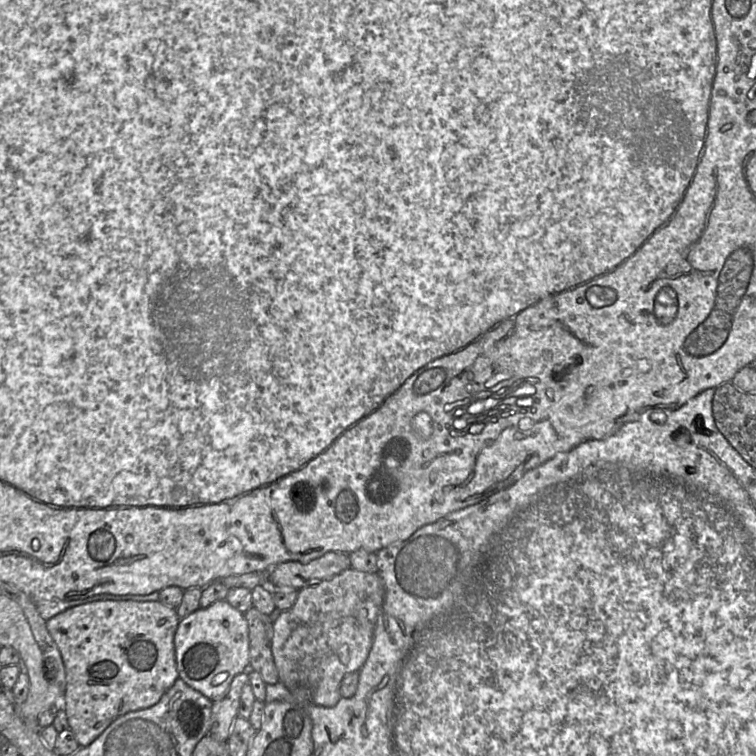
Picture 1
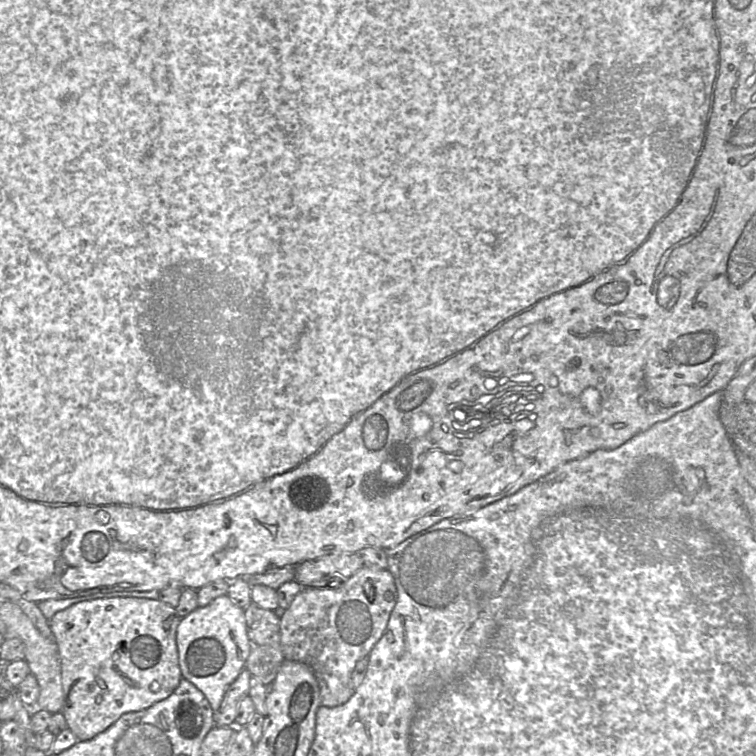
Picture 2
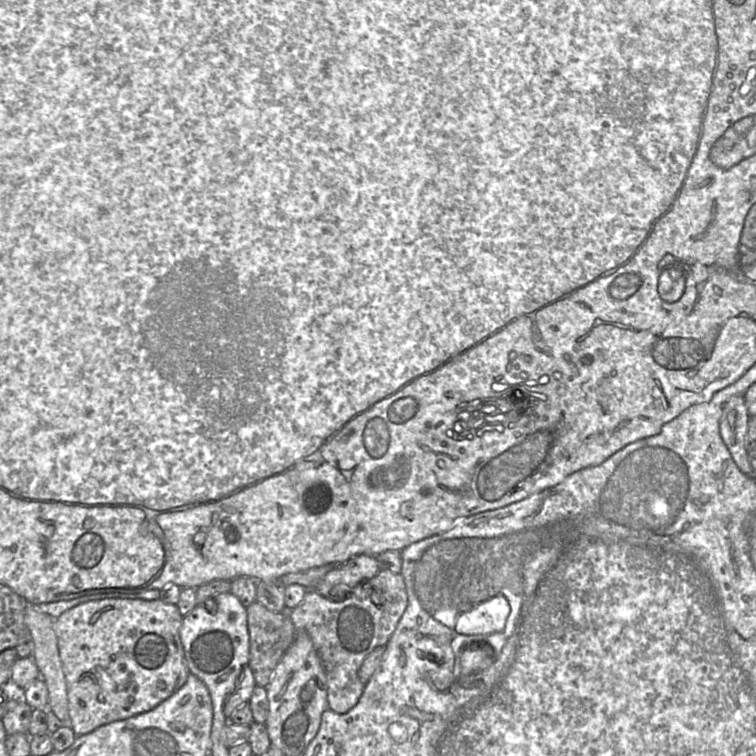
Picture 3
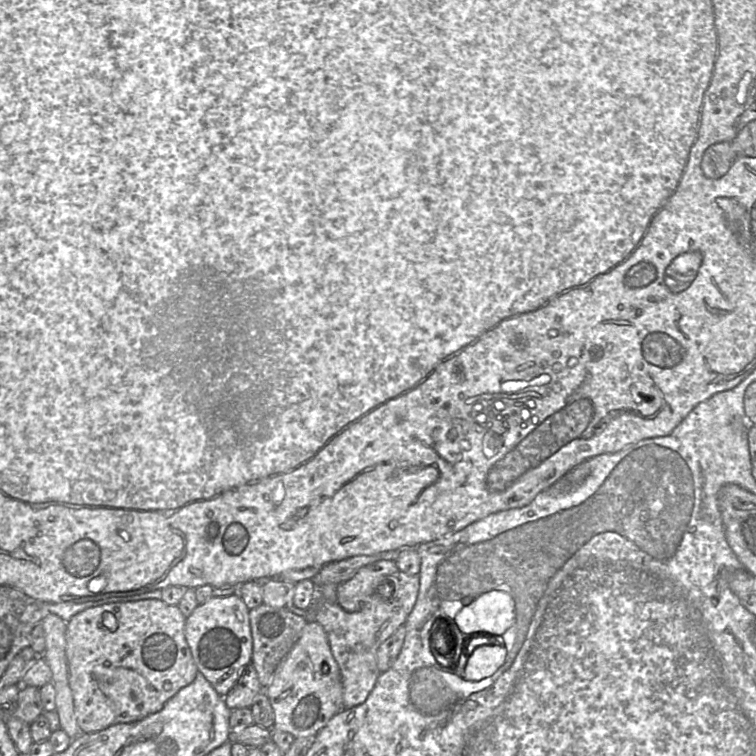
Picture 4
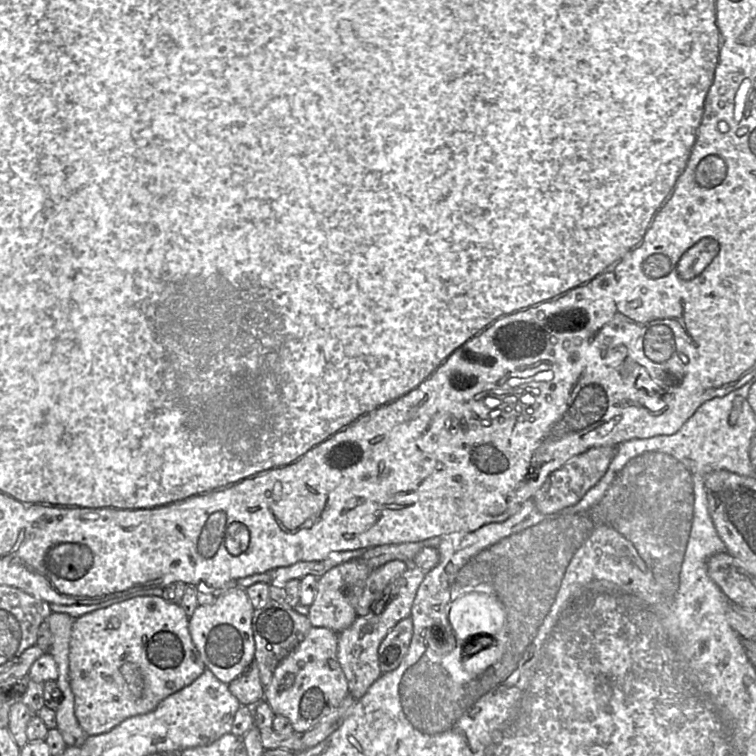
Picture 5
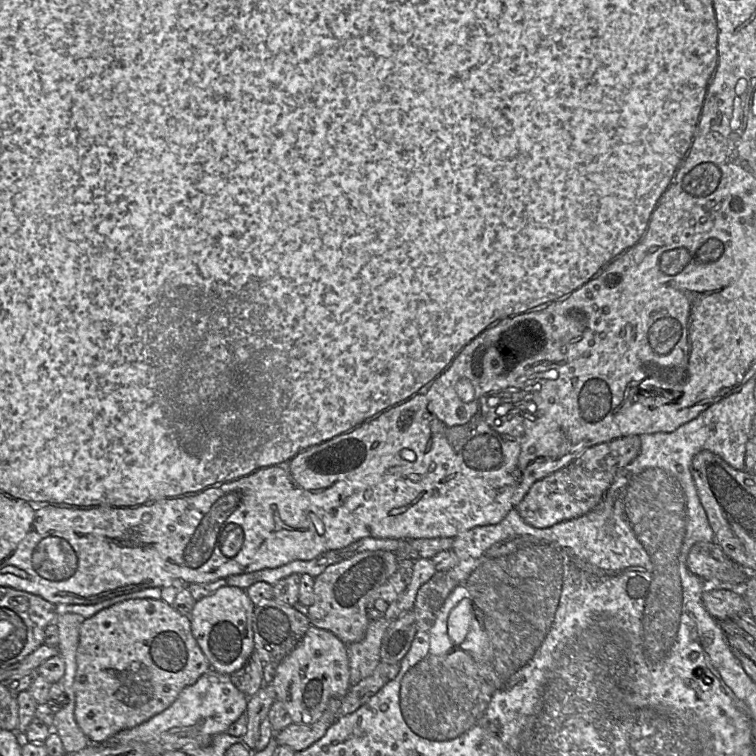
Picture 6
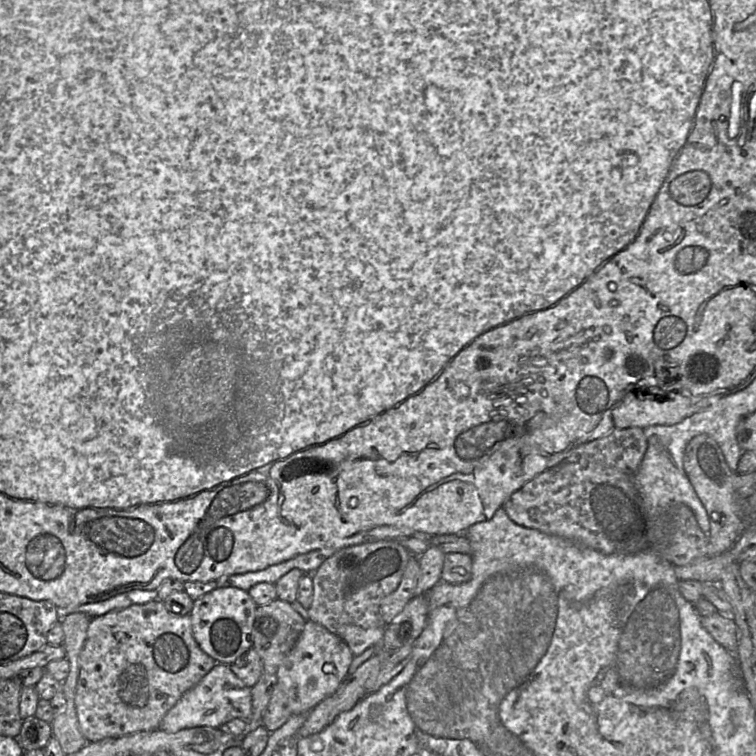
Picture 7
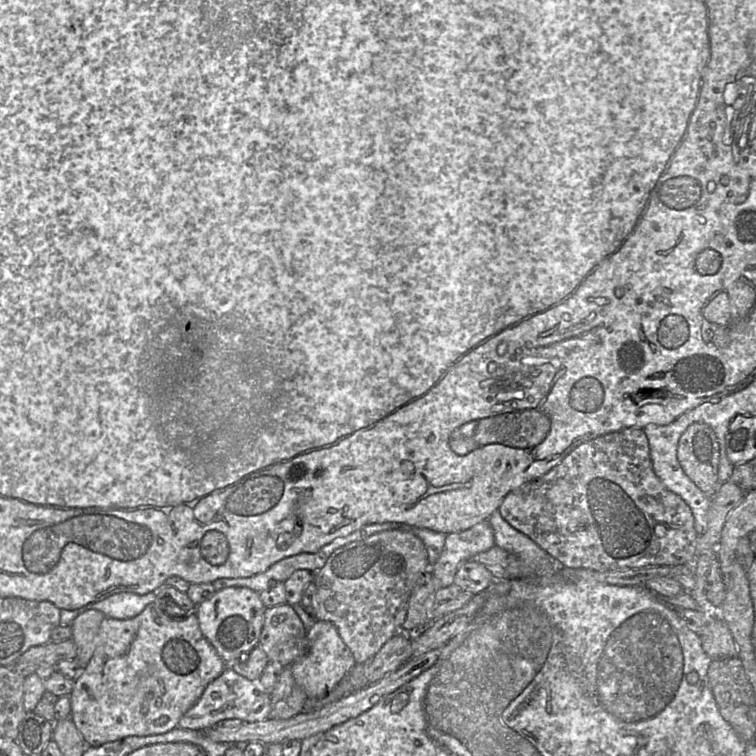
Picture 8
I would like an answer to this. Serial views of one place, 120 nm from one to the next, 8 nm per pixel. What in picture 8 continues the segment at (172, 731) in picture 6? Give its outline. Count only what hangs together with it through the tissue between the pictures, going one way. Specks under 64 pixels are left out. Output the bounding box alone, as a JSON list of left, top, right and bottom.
[179,666,271,730]

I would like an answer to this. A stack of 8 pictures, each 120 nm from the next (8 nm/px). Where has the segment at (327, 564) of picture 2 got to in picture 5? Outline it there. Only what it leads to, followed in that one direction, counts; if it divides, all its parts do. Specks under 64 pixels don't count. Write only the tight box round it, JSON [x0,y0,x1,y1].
[357,560,408,615]

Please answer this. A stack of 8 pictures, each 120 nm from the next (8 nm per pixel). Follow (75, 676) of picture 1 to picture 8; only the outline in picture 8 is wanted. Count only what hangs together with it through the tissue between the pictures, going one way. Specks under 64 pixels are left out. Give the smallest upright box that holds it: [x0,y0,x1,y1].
[69,603,226,747]

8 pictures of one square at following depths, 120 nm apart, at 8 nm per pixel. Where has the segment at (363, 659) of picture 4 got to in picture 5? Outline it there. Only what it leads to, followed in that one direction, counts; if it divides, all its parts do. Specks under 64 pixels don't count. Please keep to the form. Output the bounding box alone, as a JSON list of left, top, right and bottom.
[337,565,425,700]

